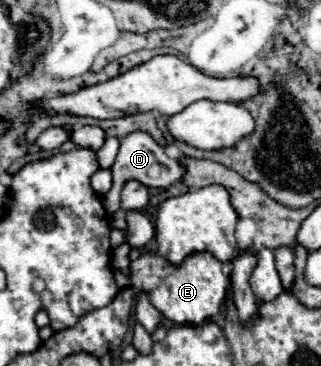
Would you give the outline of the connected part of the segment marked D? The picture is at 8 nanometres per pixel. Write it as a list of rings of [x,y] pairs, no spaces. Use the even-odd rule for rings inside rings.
[[[131,132],[129,136],[123,136],[121,138],[121,144],[119,144],[119,152],[117,152],[117,158],[111,166],[111,172],[113,172],[113,186],[111,190],[103,196],[103,206],[109,214],[115,214],[119,210],[119,196],[121,196],[121,190],[127,182],[131,180],[137,180],[141,182],[143,186],[149,186],[149,188],[167,188],[171,184],[177,184],[185,172],[185,168],[181,166],[179,160],[171,160],[165,150],[145,132]]]

